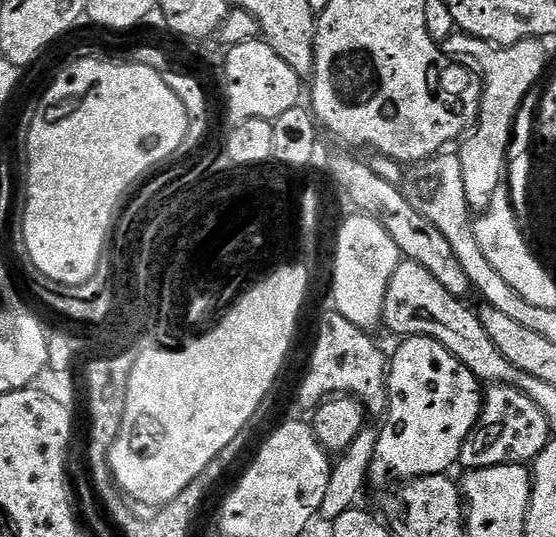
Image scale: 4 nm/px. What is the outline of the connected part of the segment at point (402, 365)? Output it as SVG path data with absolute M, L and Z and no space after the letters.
M408 336L400 339L399 344L395 348L395 353L390 353L389 367L387 370L387 390L385 393L385 413L387 412L387 425L378 429L379 441L377 442L377 450L375 451L375 461L371 463L370 479L375 480L379 484L383 484L387 480L387 476L396 476L396 481L406 482L416 480L422 476L442 476L450 473L451 467L459 464L459 455L461 454L461 446L465 442L465 438L469 438L469 434L473 430L473 426L477 422L477 418L483 409L483 393L481 381L469 371L460 360L453 354L449 354L449 350L445 350L445 346L441 346L441 342L437 342L433 338L425 338L424 336Z

